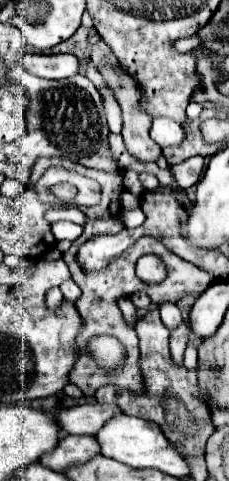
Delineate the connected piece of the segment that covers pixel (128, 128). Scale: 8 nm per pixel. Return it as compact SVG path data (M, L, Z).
M112 56L112 58L104 58L98 68L100 68L100 74L104 76L108 88L112 90L112 94L114 94L118 106L122 108L122 122L124 122L122 136L124 136L124 142L126 142L128 152L134 154L138 160L154 162L154 160L162 154L162 150L160 150L160 148L154 148L154 140L146 140L146 138L148 138L148 128L150 128L150 124L152 124L152 118L150 118L150 116L146 114L146 110L142 108L142 98L144 98L144 96L142 96L142 90L140 90L138 82L136 82L128 72L122 70L120 62L118 62L114 56Z

